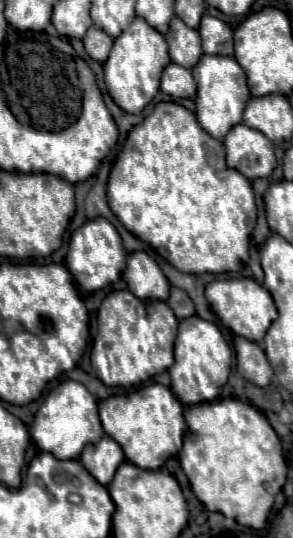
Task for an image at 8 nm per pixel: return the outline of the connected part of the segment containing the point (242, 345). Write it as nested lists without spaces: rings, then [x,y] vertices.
[[[235,337],[235,353],[237,353],[237,371],[245,379],[249,379],[259,387],[271,383],[273,369],[259,343],[249,341],[245,337]]]

